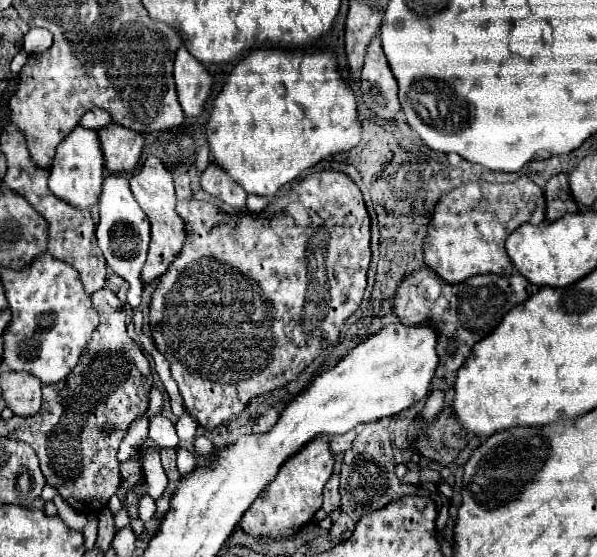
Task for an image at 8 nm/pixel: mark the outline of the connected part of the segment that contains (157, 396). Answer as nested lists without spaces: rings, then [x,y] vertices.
[[[153,387],[151,393],[149,393],[149,407],[147,407],[145,415],[149,419],[157,417],[157,415],[161,415],[161,409],[163,409],[163,393],[157,387]]]

